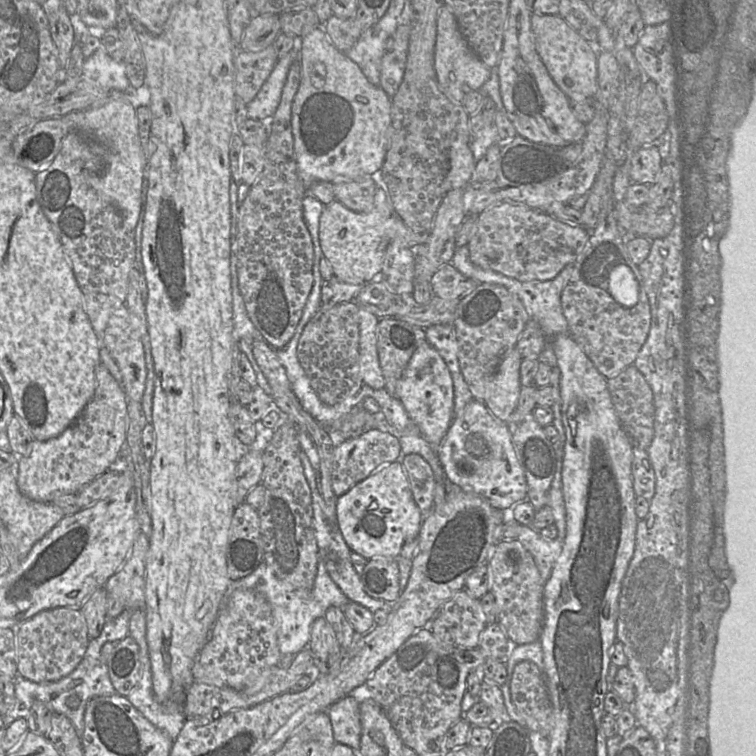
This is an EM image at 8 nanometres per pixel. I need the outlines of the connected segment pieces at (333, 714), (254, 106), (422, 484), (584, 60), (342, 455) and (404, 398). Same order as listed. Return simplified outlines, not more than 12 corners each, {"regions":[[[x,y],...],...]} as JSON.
{"regions":[[[347,695],[327,710],[335,743],[360,749],[359,704]],[[295,48],[278,58],[255,98],[248,118],[266,124],[280,103]],[[419,454],[402,461],[422,514],[433,507],[435,476]],[[531,15],[535,47],[570,99],[594,99],[598,50],[560,15]],[[378,429],[334,448],[337,497],[397,462],[399,439]],[[424,341],[395,395],[437,450],[454,420],[453,381]]]}

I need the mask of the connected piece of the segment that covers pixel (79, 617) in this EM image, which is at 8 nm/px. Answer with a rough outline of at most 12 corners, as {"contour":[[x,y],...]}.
{"contour":[[81,608],[16,629],[17,675],[60,680],[89,641]]}

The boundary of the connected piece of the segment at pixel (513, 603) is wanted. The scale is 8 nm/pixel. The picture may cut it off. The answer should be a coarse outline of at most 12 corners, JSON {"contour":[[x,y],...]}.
{"contour":[[518,539],[488,564],[497,622],[510,642],[539,640],[543,581]]}

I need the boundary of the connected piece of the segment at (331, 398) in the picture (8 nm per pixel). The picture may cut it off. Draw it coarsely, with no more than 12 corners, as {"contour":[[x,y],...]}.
{"contour":[[356,301],[320,308],[299,363],[335,405],[363,385]]}

